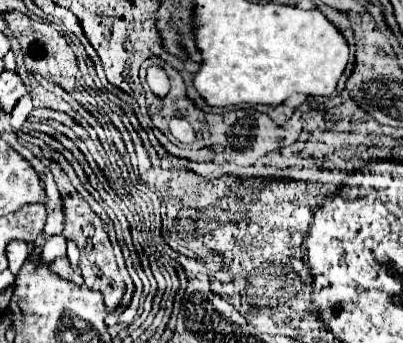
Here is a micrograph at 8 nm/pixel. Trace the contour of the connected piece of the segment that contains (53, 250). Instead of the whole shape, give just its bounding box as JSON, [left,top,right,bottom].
[39,237,67,265]

